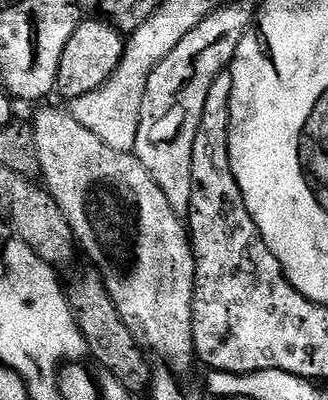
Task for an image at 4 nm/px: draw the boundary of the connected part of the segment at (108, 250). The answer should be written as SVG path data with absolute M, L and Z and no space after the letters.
M42 106L40 108L42 111L31 120L31 126L35 137L35 145L37 146L39 175L40 178L45 178L43 183L49 196L56 201L59 209L63 209L63 217L67 217L67 221L73 230L74 240L79 244L80 250L82 247L89 254L90 261L94 263L90 264L105 283L111 301L115 301L115 309L119 309L119 317L123 317L123 325L127 325L127 329L131 329L131 333L146 352L152 353L154 351L161 358L160 362L168 367L170 371L182 373L181 371L187 370L192 363L195 363L193 349L193 290L195 289L195 277L197 276L197 262L193 256L193 244L182 216L177 215L175 209L171 209L171 201L167 201L163 189L159 189L159 185L155 185L155 177L151 177L151 173L147 173L147 169L143 169L143 165L138 161L136 154L127 151L116 151L107 145L103 145L103 141L99 141L99 137L95 137L95 133L91 133L91 129L83 129L83 125L79 125L68 110L61 108L60 111L57 107L44 107Z

